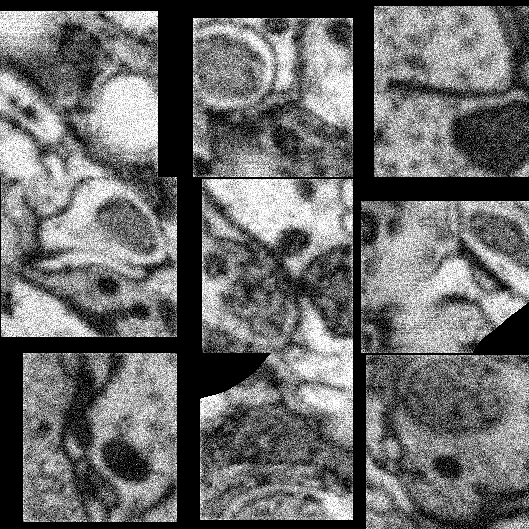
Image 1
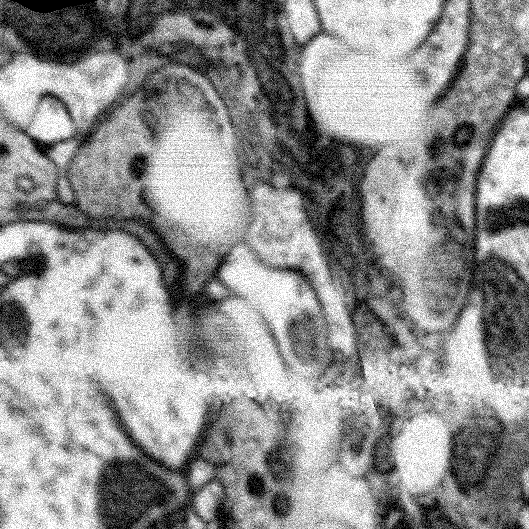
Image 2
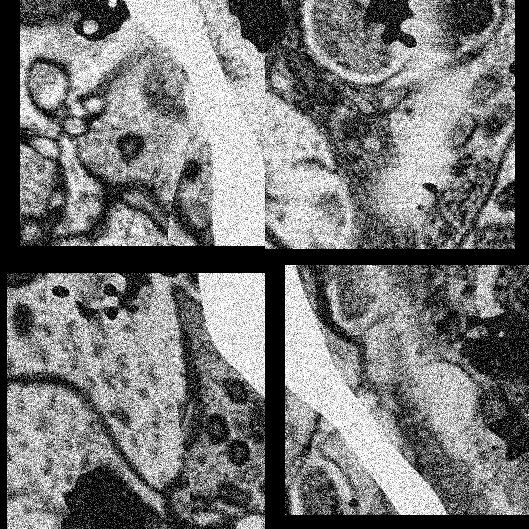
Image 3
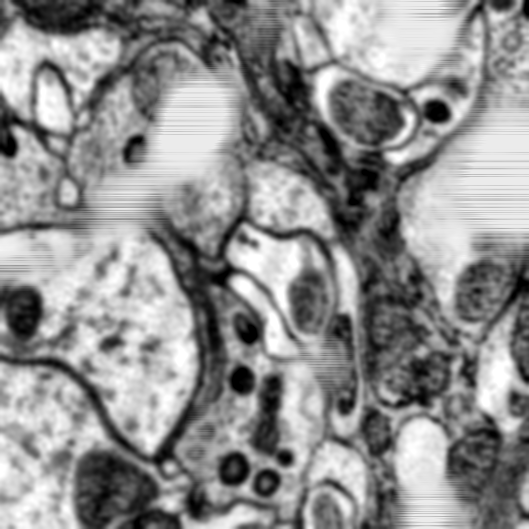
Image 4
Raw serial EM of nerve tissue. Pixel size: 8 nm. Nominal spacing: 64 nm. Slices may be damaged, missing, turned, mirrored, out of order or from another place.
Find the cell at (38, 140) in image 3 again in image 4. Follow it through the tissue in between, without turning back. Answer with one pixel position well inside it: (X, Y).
(57, 145)

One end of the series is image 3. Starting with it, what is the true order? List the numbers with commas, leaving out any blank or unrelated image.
3, 1, 4, 2

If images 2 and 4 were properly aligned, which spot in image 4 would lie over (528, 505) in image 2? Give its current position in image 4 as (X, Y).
(524, 528)

